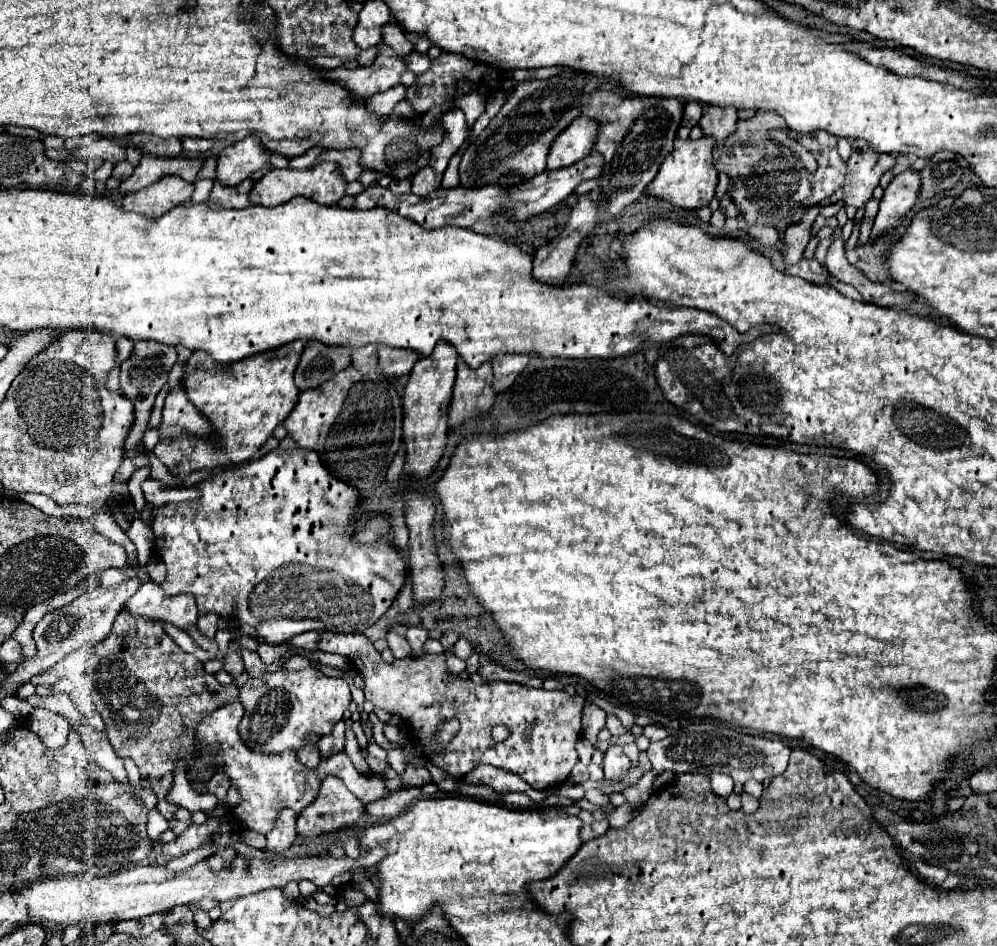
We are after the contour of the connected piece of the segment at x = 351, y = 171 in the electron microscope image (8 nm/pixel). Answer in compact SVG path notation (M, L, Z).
M344 149L344 151L324 151L316 161L316 163L322 163L322 161L334 161L334 163L340 163L340 173L344 173L344 179L348 181L358 181L358 177L362 175L364 167L360 165L360 149Z

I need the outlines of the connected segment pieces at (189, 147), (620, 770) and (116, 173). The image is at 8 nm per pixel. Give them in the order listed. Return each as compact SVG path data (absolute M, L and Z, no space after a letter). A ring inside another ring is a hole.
M186 137L182 139L184 153L186 155L198 155L198 153L208 153L212 149L212 141L208 139L198 139L198 137Z
M612 745L608 747L608 751L604 753L604 779L608 781L620 781L628 775L632 761L626 757L626 753L622 751L620 745Z
M120 161L120 163L116 163L116 167L112 171L112 177L122 181L122 179L128 179L132 175L132 171L134 171L134 167L128 161Z

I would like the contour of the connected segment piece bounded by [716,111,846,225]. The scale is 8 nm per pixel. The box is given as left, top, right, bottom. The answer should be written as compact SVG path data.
M756 111L752 119L738 121L738 129L724 143L720 143L716 151L716 169L736 179L736 191L732 197L746 217L748 225L754 225L754 219L764 213L786 217L786 209L796 201L808 207L818 205L816 201L824 201L826 197L830 197L844 183L846 175L846 163L838 155L836 137L824 131L812 135L794 135L794 139L818 159L818 171L808 173L788 147L778 147L768 139L768 129L772 127L788 129L786 121L774 111Z

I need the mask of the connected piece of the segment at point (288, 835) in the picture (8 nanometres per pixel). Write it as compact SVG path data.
M280 809L272 831L266 835L264 851L270 857L278 857L294 843L294 839L296 839L296 813L292 809Z

